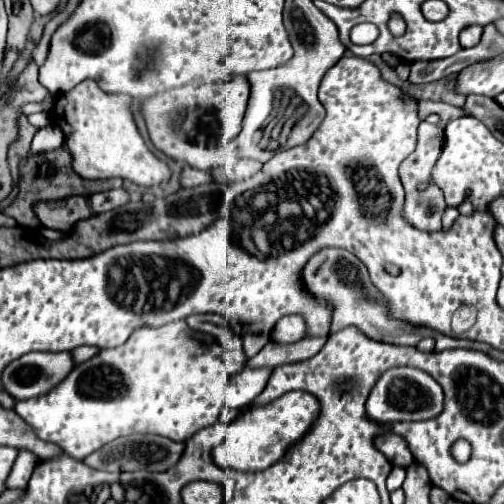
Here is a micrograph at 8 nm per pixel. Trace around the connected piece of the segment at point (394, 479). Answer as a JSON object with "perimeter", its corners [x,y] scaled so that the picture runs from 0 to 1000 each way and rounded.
{"perimeter":[[[782,927],[778,938],[770,942],[770,954],[766,954],[770,974],[786,974],[786,970],[794,970],[798,958],[802,958],[802,946],[806,946],[806,931],[798,931],[798,927]]]}

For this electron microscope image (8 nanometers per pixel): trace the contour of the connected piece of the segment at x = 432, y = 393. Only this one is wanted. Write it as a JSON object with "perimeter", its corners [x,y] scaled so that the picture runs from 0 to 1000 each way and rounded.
{"perimeter":[[[778,728],[770,732],[750,760],[742,764],[726,815],[750,839],[786,839],[786,835],[837,835],[869,827],[881,812],[881,780],[877,768],[845,740],[821,728]]]}

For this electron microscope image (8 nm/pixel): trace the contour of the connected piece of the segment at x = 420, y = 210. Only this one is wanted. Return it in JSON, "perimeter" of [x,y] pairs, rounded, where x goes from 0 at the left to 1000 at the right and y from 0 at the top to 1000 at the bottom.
{"perimeter":[[[837,240],[833,252],[829,252],[829,288],[825,288],[825,296],[821,296],[821,304],[813,304],[798,319],[798,327],[790,335],[798,371],[806,379],[798,431],[810,442],[817,442],[817,450],[837,454],[837,458],[873,458],[877,454],[877,438],[873,435],[877,435],[877,423],[885,415],[885,403],[881,403],[877,379],[853,355],[857,331],[861,331],[861,323],[869,319],[869,312],[877,304],[877,280],[881,280],[881,260],[873,252],[861,252],[861,248],[849,248],[849,244]]]}

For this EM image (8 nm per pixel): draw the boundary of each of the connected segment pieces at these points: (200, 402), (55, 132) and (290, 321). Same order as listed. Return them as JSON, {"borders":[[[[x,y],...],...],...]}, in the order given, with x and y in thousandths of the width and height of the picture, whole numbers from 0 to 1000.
{"borders":[[[[357,633],[321,649],[270,653],[246,685],[206,692],[190,708],[151,724],[143,740],[103,772],[103,780],[63,788],[63,796],[40,796],[28,812],[83,875],[119,883],[119,891],[147,911],[167,911],[210,879],[262,859],[302,859],[341,875],[369,875],[389,855],[437,835],[444,808],[440,780],[456,752],[452,728],[456,708],[440,685],[421,665],[385,657]]],[[[91,248],[75,256],[63,280],[63,304],[83,304],[83,300],[103,300],[123,292],[123,260],[111,248]]],[[[595,625],[560,629],[540,653],[540,677],[548,681],[587,681],[607,665],[607,637]]]]}

